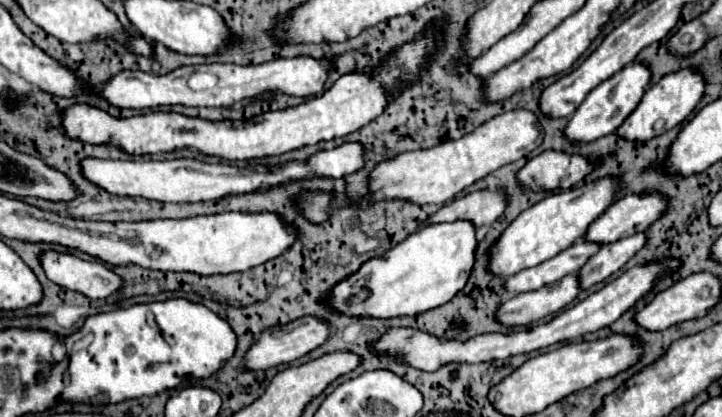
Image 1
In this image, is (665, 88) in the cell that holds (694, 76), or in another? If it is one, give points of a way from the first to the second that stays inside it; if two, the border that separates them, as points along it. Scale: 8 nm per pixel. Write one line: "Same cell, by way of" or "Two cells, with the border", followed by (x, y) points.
Same cell, by way of (679, 80)

